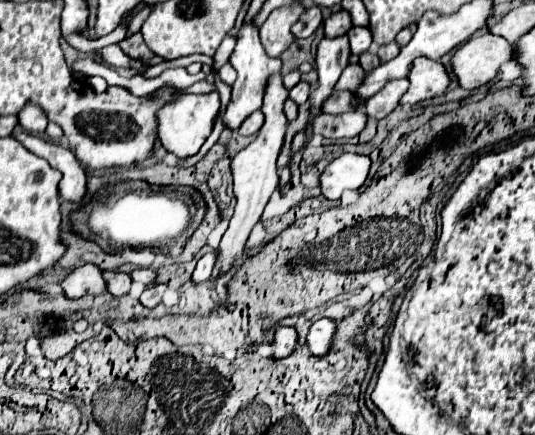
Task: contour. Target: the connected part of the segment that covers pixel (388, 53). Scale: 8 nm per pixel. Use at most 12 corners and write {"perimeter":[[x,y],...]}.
{"perimeter":[[396,42],[378,48],[378,58],[382,62],[392,60],[400,46]]}

